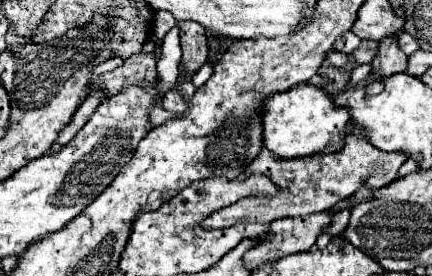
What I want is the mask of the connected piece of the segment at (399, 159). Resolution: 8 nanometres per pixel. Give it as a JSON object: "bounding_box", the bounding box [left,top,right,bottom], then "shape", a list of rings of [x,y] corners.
{"bounding_box":[201,135,405,231],"shape":[[[349,135],[345,139],[345,147],[337,153],[315,153],[299,159],[281,159],[263,147],[261,155],[257,155],[257,159],[247,167],[243,177],[263,173],[273,181],[281,181],[277,195],[247,197],[229,207],[217,209],[201,223],[201,227],[205,231],[211,231],[211,229],[225,229],[235,223],[271,223],[273,219],[281,217],[297,217],[297,215],[311,215],[317,211],[329,211],[341,199],[353,195],[361,187],[379,189],[383,185],[389,185],[397,177],[397,171],[403,165],[403,161],[405,155],[389,155],[373,147],[367,139],[355,135]]]}

